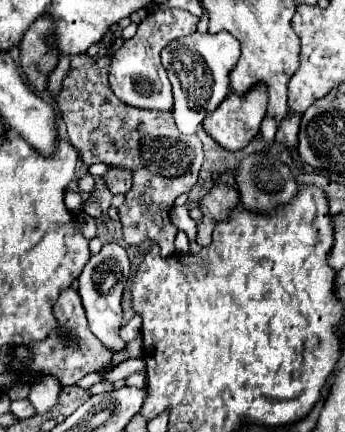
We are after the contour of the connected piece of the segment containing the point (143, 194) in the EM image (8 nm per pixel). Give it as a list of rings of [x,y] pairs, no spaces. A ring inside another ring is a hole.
[[[109,52],[99,60],[93,60],[89,54],[73,56],[57,104],[67,124],[69,142],[81,152],[85,164],[109,160],[109,166],[133,172],[133,186],[127,192],[125,204],[119,208],[125,242],[129,246],[139,246],[145,240],[155,240],[159,242],[161,256],[168,257],[175,253],[177,234],[177,228],[169,220],[169,212],[175,198],[187,194],[197,182],[203,146],[197,136],[183,136],[175,128],[173,114],[131,108],[115,98],[107,78],[111,58]]]

